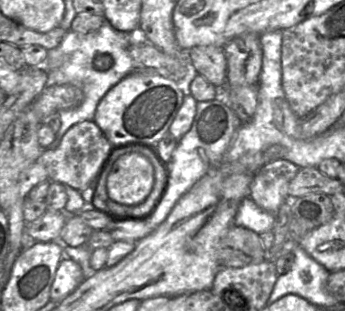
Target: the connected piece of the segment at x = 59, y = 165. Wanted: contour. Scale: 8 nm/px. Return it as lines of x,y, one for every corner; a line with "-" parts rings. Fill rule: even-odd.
83,121
70,127
55,148
44,149
37,162
45,168
49,181
81,192
88,188
93,180
96,182
102,165
113,149
111,145
94,121

